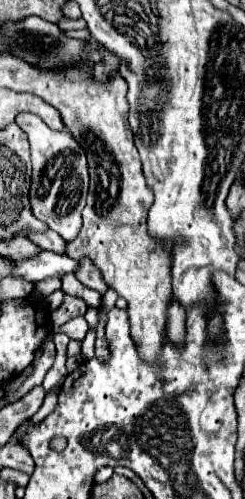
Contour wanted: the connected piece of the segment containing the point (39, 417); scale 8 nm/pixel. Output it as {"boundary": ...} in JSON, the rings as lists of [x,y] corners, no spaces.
{"boundary":[[[53,387],[51,391],[47,391],[47,395],[45,395],[45,401],[43,401],[41,409],[39,409],[39,411],[35,413],[35,417],[33,417],[33,421],[35,421],[35,423],[43,421],[51,411],[55,411],[55,407],[57,407],[57,395],[59,395],[59,387]]]}

